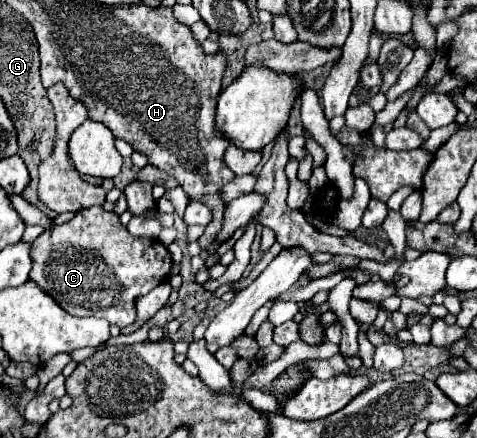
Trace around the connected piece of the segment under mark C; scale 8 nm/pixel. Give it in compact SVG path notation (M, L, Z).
M91 206L79 210L73 220L55 226L53 230L45 230L33 246L33 268L29 278L33 278L47 294L51 294L63 310L73 316L97 316L105 318L109 324L117 324L119 328L133 324L135 320L135 304L137 298L151 292L157 284L169 278L171 274L171 254L159 240L135 238L127 232L127 228L119 222L119 216L113 212L105 212L101 206Z

